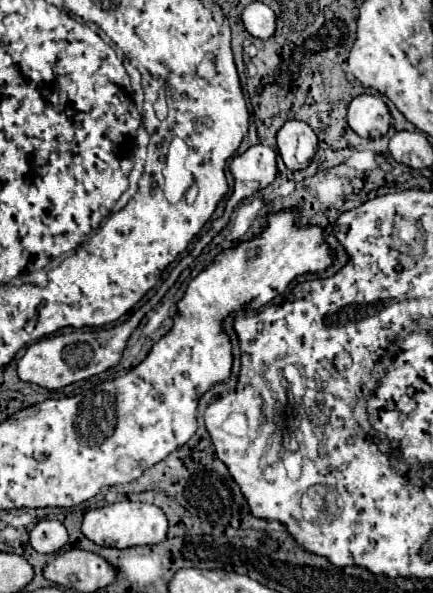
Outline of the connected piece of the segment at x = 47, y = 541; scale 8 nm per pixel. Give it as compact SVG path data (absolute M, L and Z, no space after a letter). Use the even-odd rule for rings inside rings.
M41 520L31 530L29 542L37 552L53 554L67 544L67 530L59 520Z

